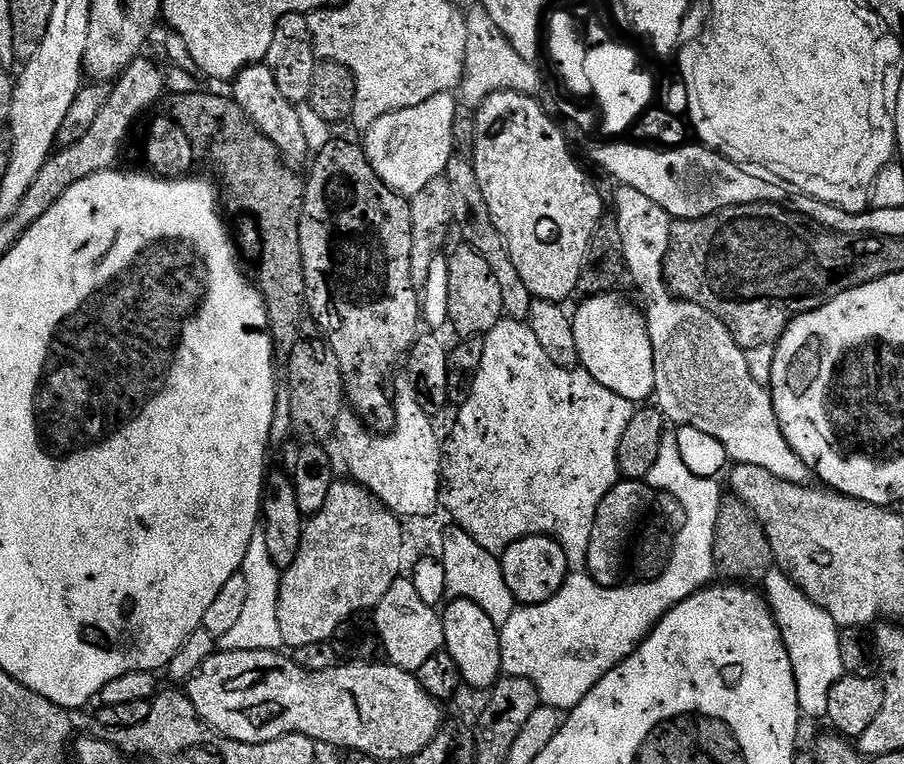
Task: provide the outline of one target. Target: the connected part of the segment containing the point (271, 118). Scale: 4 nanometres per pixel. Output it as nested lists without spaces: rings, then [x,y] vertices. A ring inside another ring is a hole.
[[[267,63],[252,64],[248,68],[243,68],[236,77],[231,81],[230,95],[232,99],[246,110],[246,118],[278,146],[281,157],[289,162],[297,162],[304,155],[309,155],[310,149],[306,142],[306,134],[302,131],[302,122],[298,119],[298,107],[293,101],[278,90],[278,82],[274,82],[274,74],[268,69]]]

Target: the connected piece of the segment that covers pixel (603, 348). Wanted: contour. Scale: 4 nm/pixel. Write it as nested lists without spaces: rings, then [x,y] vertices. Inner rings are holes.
[[[616,292],[589,296],[583,303],[571,317],[580,355],[579,367],[602,382],[606,390],[614,390],[614,394],[622,398],[633,402],[651,401],[656,391],[656,379],[647,315]]]

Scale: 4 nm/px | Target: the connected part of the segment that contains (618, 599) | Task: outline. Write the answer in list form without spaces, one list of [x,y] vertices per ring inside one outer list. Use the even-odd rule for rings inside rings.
[[[665,431],[658,462],[654,463],[646,480],[651,487],[653,484],[656,490],[674,494],[674,498],[678,498],[680,503],[679,511],[684,512],[684,525],[681,526],[680,533],[677,531],[674,536],[670,566],[666,566],[662,575],[656,580],[635,582],[636,584],[620,588],[621,586],[599,584],[587,574],[572,574],[560,587],[558,594],[554,594],[554,598],[541,604],[517,606],[506,624],[499,627],[503,671],[517,681],[529,680],[530,683],[536,684],[535,695],[545,708],[576,708],[578,702],[582,702],[582,698],[586,698],[586,694],[590,694],[590,690],[594,690],[594,686],[602,682],[607,672],[614,670],[614,666],[618,666],[627,656],[632,655],[635,648],[649,636],[666,613],[674,610],[678,602],[709,587],[717,575],[714,562],[714,530],[718,526],[722,491],[720,492],[715,479],[702,478],[692,473],[690,466],[682,462],[682,454],[678,454],[675,431]]]

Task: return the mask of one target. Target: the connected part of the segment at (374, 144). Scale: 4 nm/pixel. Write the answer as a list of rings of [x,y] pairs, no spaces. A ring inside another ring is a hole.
[[[451,91],[439,93],[416,107],[383,115],[365,129],[362,147],[367,160],[386,187],[399,196],[416,196],[448,168],[455,153],[453,126],[458,105],[454,97]]]

